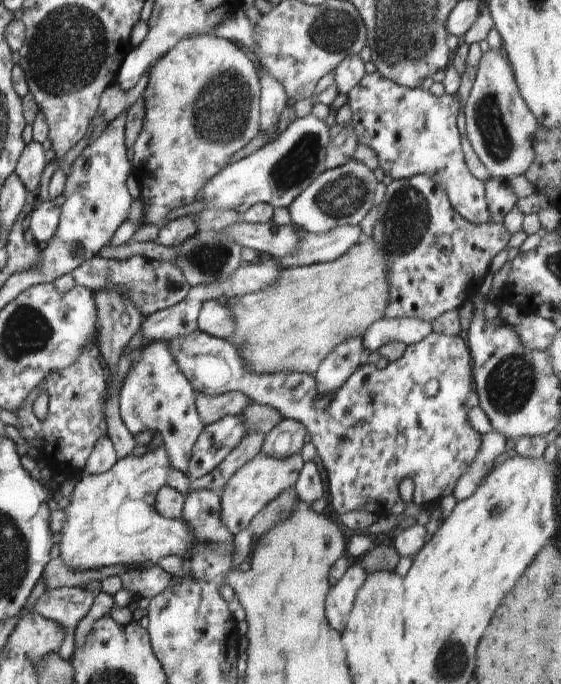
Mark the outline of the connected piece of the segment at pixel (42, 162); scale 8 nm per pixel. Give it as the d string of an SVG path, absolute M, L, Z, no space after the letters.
M32 140L24 147L14 169L27 192L33 192L35 195L38 194L40 176L47 164L44 152L42 145Z

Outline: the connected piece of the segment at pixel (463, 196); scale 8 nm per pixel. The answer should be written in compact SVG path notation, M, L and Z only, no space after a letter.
M376 71L366 73L347 96L357 141L374 150L385 175L393 179L427 176L447 192L454 210L464 220L490 225L484 183L470 173L464 162L456 127L459 100L455 95L436 97L424 89L409 89Z

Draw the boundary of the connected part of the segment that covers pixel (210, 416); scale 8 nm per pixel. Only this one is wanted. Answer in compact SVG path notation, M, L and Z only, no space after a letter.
M193 391L197 413L204 425L216 422L225 416L240 415L252 403L242 392L230 391L219 395L207 395Z

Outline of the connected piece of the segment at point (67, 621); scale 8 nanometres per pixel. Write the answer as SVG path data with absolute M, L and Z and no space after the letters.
M88 586L44 589L29 608L30 613L53 620L65 628L66 638L57 652L61 659L70 661L73 658L74 630L88 614L95 597Z

